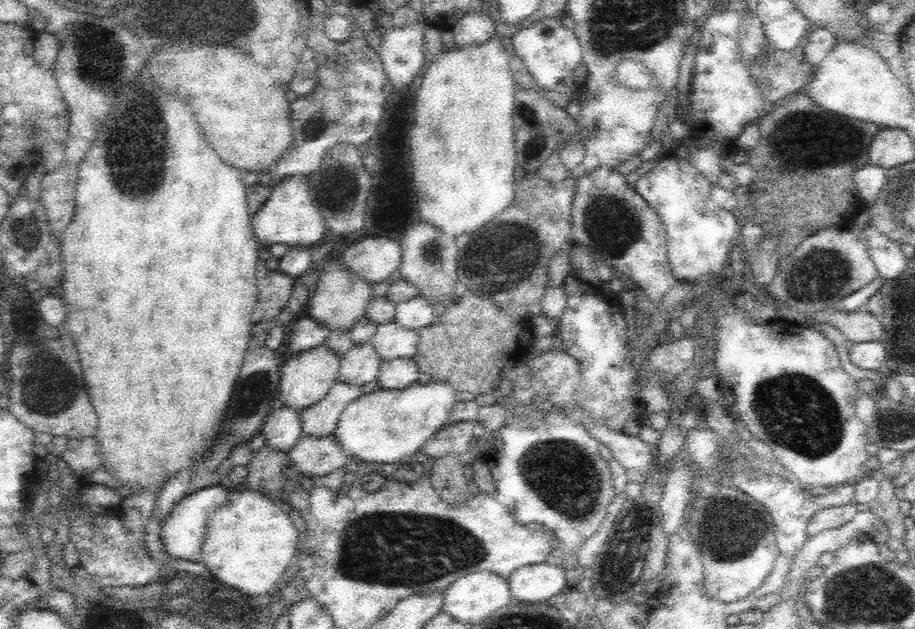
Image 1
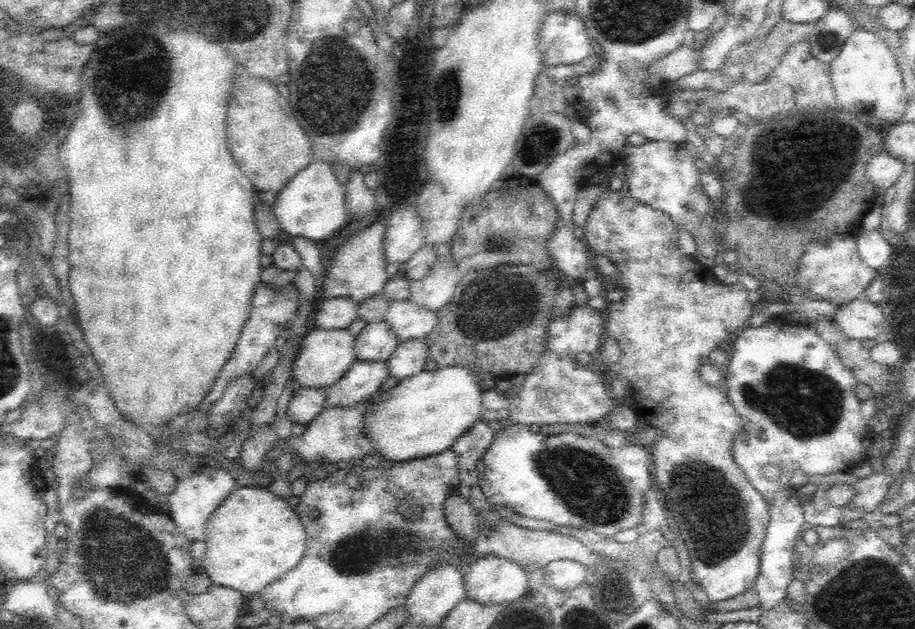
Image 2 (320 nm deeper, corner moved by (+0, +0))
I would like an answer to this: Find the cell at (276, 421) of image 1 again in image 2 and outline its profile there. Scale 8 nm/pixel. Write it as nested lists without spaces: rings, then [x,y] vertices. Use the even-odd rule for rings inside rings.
[[[299,387],[294,391],[287,407],[287,416],[294,423],[306,426],[314,420],[326,405],[326,393],[322,388]]]

